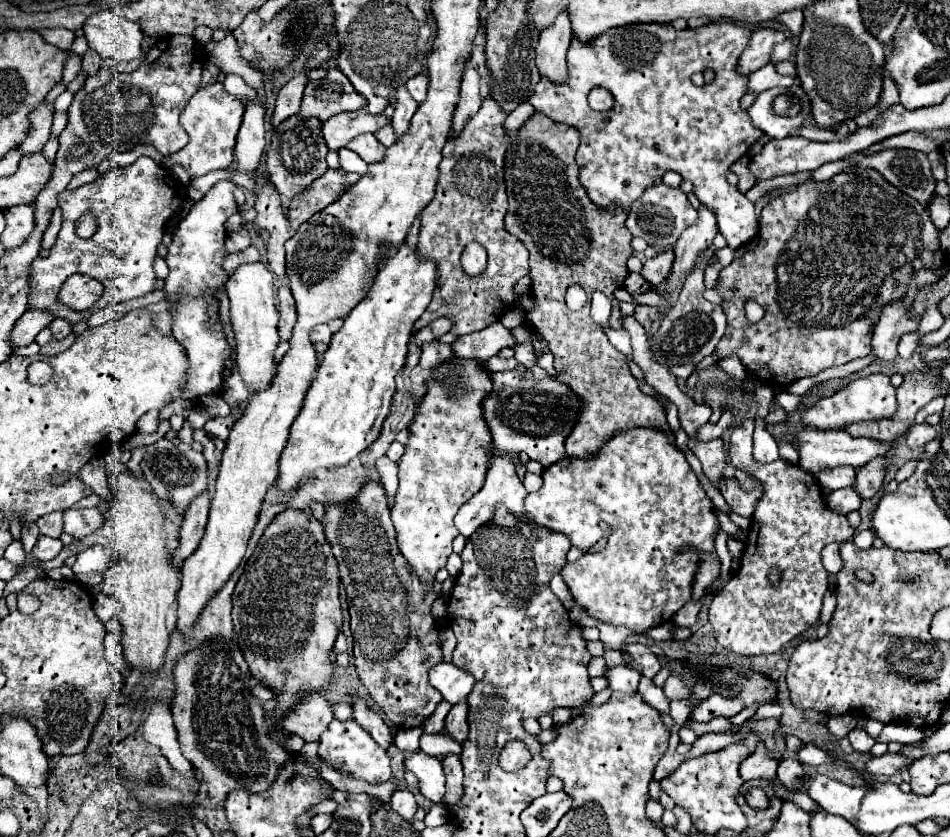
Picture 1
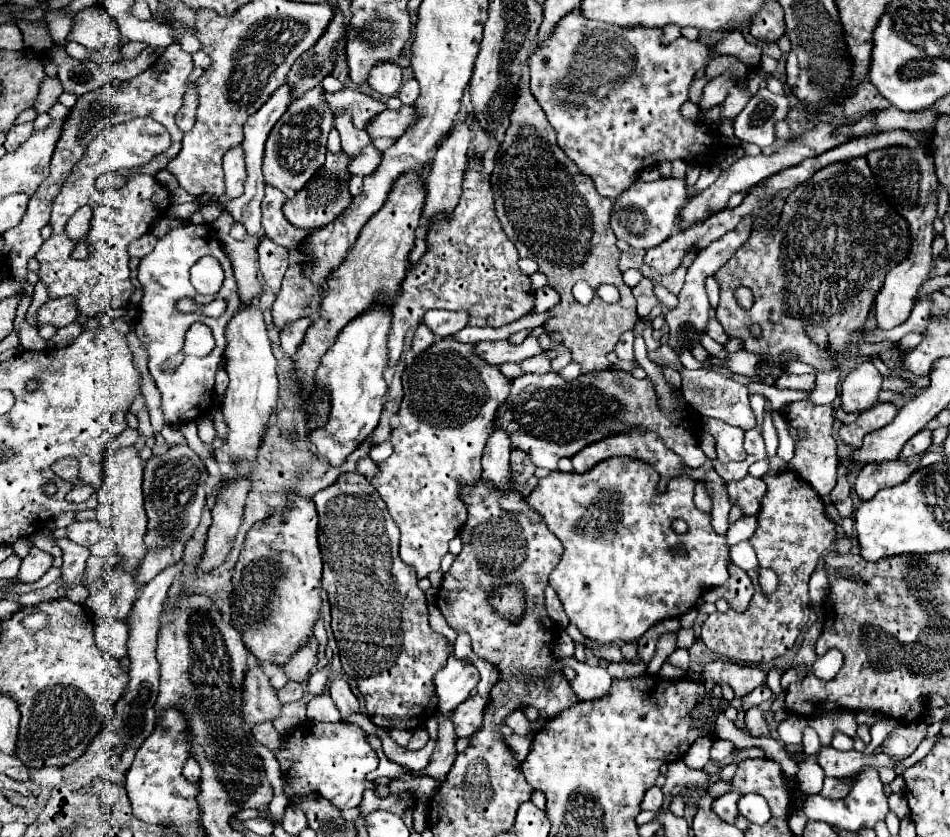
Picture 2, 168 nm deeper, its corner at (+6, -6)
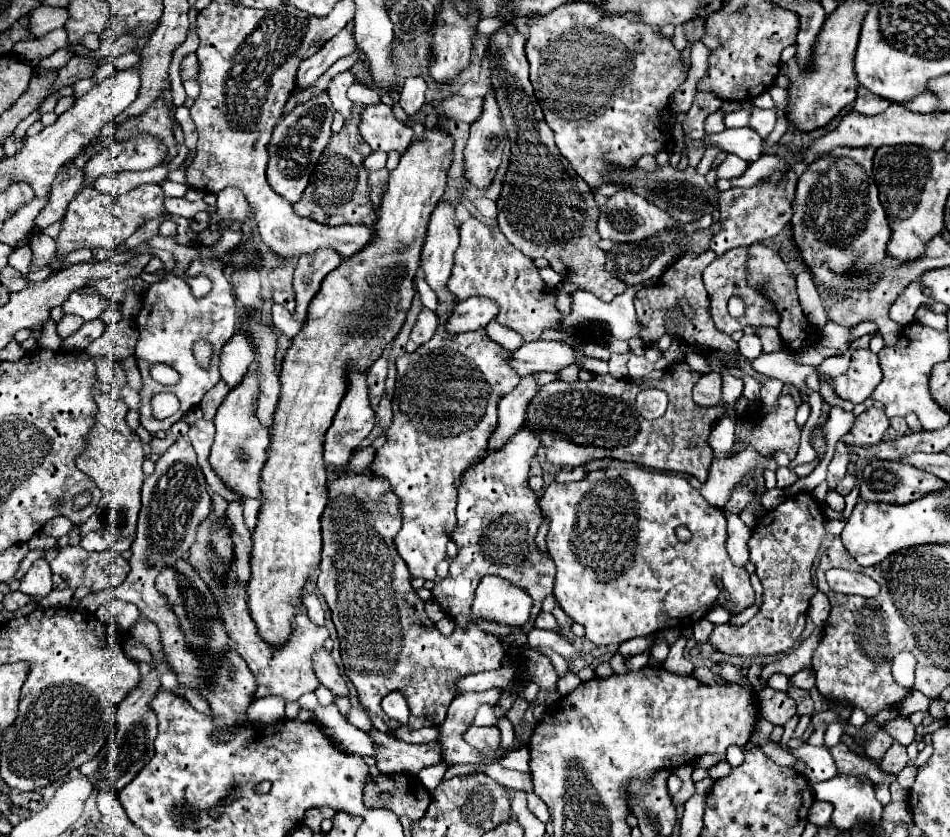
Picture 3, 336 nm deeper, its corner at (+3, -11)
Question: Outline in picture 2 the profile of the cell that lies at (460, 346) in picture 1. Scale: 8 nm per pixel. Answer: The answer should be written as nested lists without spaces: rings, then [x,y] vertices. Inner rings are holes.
[[[528,336],[522,344],[510,344],[508,340],[498,340],[498,342],[478,342],[474,350],[480,358],[484,358],[488,364],[506,364],[514,362],[520,364],[532,356],[544,354],[546,350],[540,346],[538,336]]]

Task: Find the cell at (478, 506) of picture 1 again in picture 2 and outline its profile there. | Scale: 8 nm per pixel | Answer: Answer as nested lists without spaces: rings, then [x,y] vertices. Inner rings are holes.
[[[496,424],[482,456],[484,480],[494,482],[496,486],[510,484],[510,450],[510,436],[506,436],[506,432],[502,432],[502,428]]]

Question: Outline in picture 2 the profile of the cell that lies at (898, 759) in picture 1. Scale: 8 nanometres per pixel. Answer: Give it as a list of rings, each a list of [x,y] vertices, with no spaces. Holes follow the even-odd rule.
[[[824,778],[824,788],[820,792],[820,796],[826,796],[830,800],[838,800],[838,798],[844,798],[850,790],[850,784],[848,780],[844,778]]]

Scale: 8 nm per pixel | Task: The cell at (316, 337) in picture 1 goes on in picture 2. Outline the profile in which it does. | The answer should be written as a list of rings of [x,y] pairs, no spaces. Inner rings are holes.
[[[300,318],[300,320],[294,320],[294,324],[288,324],[288,328],[284,328],[280,332],[280,344],[282,344],[282,350],[288,354],[288,356],[294,356],[308,326],[312,324],[312,318]]]

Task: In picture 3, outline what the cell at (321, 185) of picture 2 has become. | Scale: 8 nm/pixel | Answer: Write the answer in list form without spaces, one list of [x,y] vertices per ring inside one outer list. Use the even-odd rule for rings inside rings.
[[[355,105],[353,121],[349,121],[349,125],[343,125],[341,133],[333,133],[329,145],[325,147],[325,153],[321,153],[321,161],[317,163],[317,169],[313,171],[313,177],[307,189],[303,191],[303,197],[293,205],[299,217],[307,217],[323,225],[349,225],[349,223],[373,225],[375,211],[367,197],[369,173],[363,167],[363,157],[371,153],[371,149],[369,145],[365,145],[365,141],[361,141],[361,135],[357,129],[359,113],[361,113],[361,105]]]

